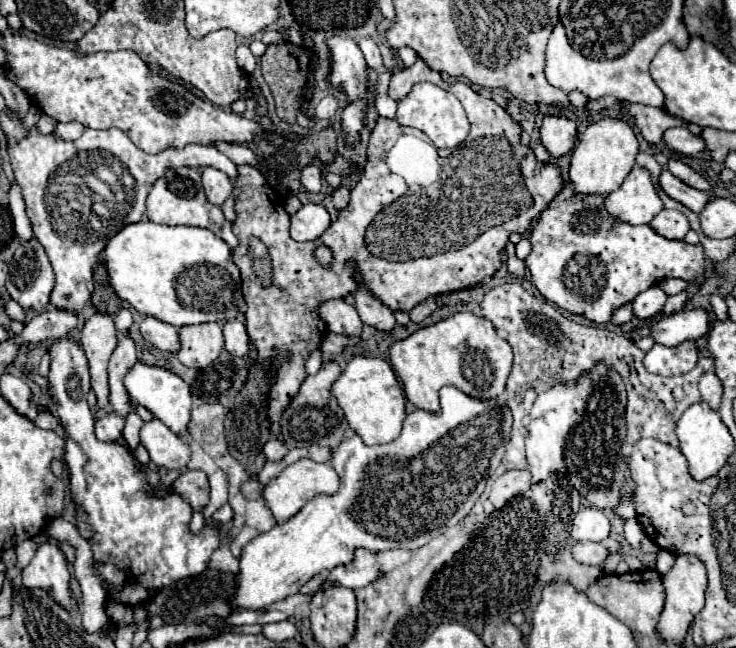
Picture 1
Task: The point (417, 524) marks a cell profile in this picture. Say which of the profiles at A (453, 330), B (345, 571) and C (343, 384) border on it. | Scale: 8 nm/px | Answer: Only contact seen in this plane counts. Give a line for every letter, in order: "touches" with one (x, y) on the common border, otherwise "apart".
A: touches (459, 390)
B: touches (352, 556)
C: touches (380, 443)

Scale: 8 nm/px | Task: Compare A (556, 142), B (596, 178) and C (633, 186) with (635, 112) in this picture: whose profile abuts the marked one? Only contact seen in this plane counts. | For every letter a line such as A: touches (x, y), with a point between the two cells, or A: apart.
A: apart
B: touches (634, 129)
C: apart

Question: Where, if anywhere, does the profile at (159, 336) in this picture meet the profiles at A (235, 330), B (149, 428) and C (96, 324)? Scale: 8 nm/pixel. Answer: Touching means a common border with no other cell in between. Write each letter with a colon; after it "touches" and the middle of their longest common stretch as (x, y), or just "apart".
A: apart
B: apart
C: apart

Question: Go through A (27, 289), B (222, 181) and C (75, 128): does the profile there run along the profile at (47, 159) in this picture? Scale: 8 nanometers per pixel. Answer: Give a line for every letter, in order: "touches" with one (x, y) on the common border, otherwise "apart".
A: touches (51, 268)
B: touches (218, 169)
C: touches (67, 139)

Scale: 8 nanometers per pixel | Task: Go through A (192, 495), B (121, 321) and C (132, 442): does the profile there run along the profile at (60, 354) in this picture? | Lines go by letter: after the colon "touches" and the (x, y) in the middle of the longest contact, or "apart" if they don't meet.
A: touches (183, 498)
B: apart
C: touches (127, 447)

